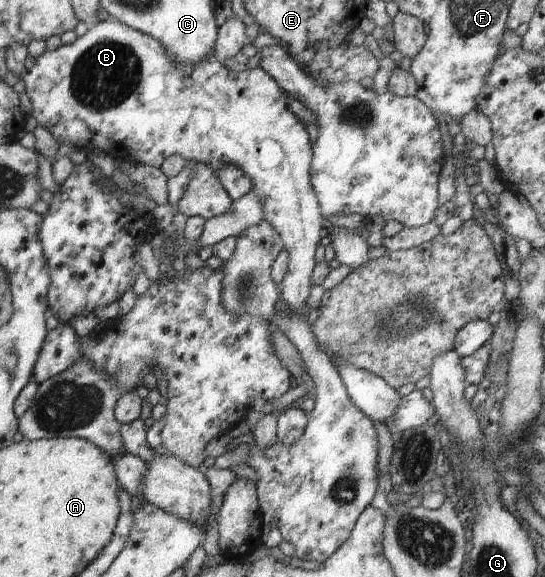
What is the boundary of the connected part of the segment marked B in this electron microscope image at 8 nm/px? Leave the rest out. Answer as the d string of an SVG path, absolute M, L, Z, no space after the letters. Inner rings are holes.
M109 19L107 21L99 21L83 36L76 38L73 44L62 44L61 48L57 48L57 50L46 50L45 54L41 54L39 58L28 56L27 60L25 60L23 74L21 74L19 79L23 80L23 84L25 84L24 92L27 93L27 96L31 100L32 113L29 116L33 116L39 126L43 126L43 128L49 130L50 134L59 144L71 144L71 146L77 148L84 148L85 144L91 142L91 146L113 153L117 160L131 160L133 163L141 163L157 168L160 168L169 156L179 155L187 162L194 160L194 162L205 164L215 174L217 170L221 170L221 166L229 166L229 164L233 164L239 170L243 170L253 182L252 190L263 202L264 219L277 230L283 241L284 250L287 250L287 254L289 254L287 274L285 274L285 278L279 284L280 297L282 298L281 305L291 312L297 312L297 314L305 314L307 312L305 304L309 300L312 287L311 275L316 265L315 252L317 246L319 246L319 240L321 240L321 237L325 233L327 223L322 216L315 190L311 186L310 170L313 152L309 143L309 135L305 130L306 126L303 126L295 118L295 114L289 110L289 95L265 70L258 67L236 72L225 68L217 60L205 60L197 62L197 64L177 64L177 62L172 62L171 56L167 54L167 50L155 38L151 38L151 36L143 34L118 20Z

